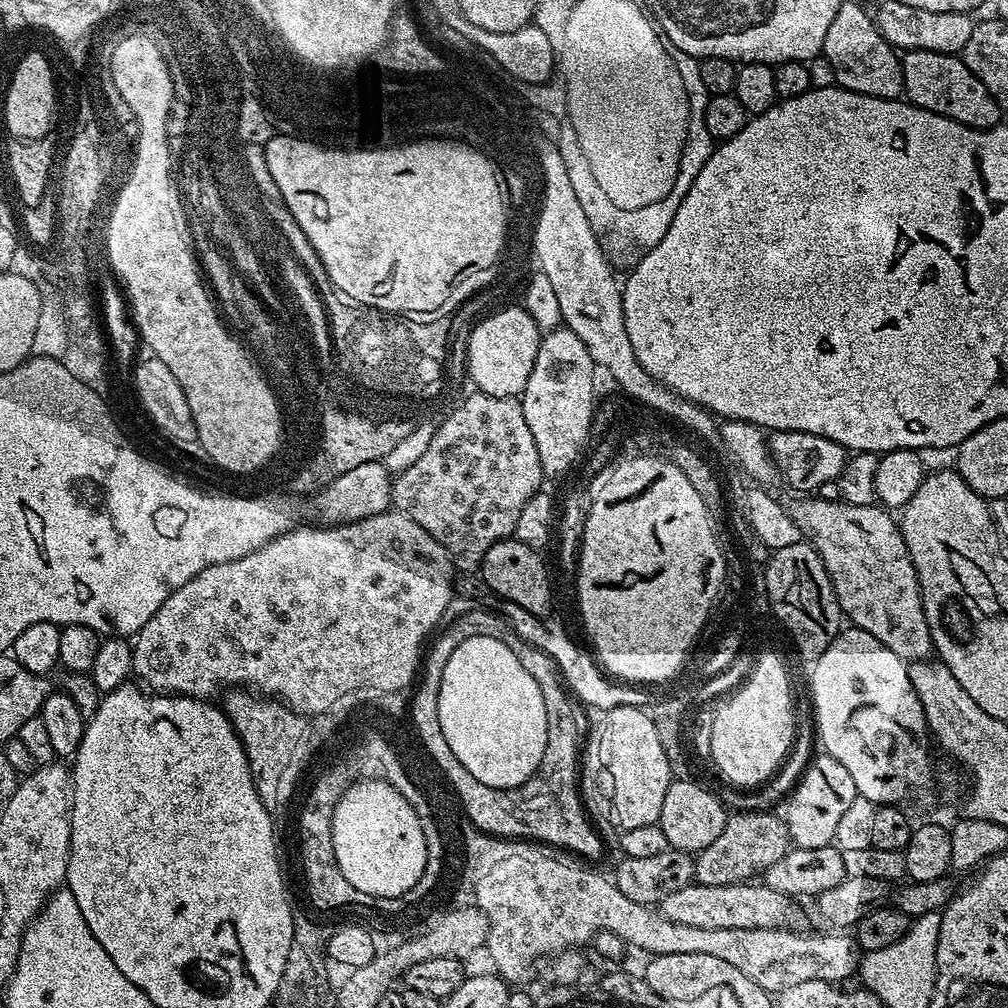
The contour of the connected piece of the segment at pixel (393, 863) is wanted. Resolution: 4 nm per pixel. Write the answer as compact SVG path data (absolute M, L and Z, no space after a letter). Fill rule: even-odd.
M360 779L344 789L340 801L332 808L330 842L334 846L338 866L342 874L346 874L346 882L350 882L354 890L374 895L382 901L393 902L399 895L412 890L428 865L426 832L422 830L422 823L410 802L384 780Z

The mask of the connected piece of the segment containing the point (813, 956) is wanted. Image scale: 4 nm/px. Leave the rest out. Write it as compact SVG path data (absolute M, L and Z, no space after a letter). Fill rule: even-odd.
M489 836L486 840L476 840L476 897L478 898L478 906L480 911L485 915L488 923L488 939L486 943L486 953L492 959L495 975L499 976L505 982L513 982L512 980L520 980L528 972L528 967L532 963L543 961L544 957L552 955L553 952L567 952L575 949L576 944L587 945L599 931L609 931L616 934L618 938L624 940L625 945L641 948L642 951L648 952L649 957L661 956L662 954L711 954L713 958L719 958L721 962L730 962L730 966L742 970L742 974L746 974L746 978L754 978L754 982L758 982L758 986L765 993L773 992L779 994L784 989L794 986L798 982L810 982L811 980L825 980L828 984L836 984L844 982L840 980L848 980L851 976L855 977L860 971L860 961L862 959L862 949L860 943L857 942L855 935L845 934L840 930L820 930L824 932L796 932L797 930L789 930L786 928L747 928L746 930L702 930L699 926L682 926L682 922L670 922L670 918L663 916L655 907L639 904L638 902L630 902L630 898L626 898L626 894L622 894L622 890L618 890L615 883L611 879L608 880L600 872L595 872L595 867L589 866L583 859L577 858L572 854L565 854L561 849L551 846L541 846L536 842L526 840L517 840L515 838L497 838Z

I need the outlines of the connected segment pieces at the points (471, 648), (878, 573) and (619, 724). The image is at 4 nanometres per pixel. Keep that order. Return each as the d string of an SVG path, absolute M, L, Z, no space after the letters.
M475 636L459 641L440 672L440 693L436 696L435 719L449 743L454 757L478 780L491 788L516 788L538 770L548 741L548 700L545 689L514 658L510 646L502 646L498 638Z
M800 498L790 508L791 518L800 528L803 539L815 548L816 553L828 571L830 582L834 586L834 594L840 603L840 611L848 616L853 625L878 638L882 646L894 650L905 662L924 662L933 655L934 647L930 626L926 622L926 614L922 606L922 594L918 574L914 570L914 562L908 553L904 536L900 532L897 521L891 511L877 506L850 505L841 499L834 501L819 498Z
M622 705L605 711L599 718L601 720L591 725L586 736L590 756L582 756L582 767L578 773L581 793L590 792L598 810L604 812L614 824L626 826L626 831L637 829L638 826L659 825L662 798L666 798L666 790L672 784L673 776L651 715L645 710L643 712L640 706Z

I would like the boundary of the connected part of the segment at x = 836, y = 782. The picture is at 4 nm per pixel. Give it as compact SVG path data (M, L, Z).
M827 754L813 755L804 775L787 797L788 809L782 812L782 819L788 828L789 841L797 848L821 848L832 844L834 830L856 796L854 778L850 778L846 766L842 766L838 758Z

